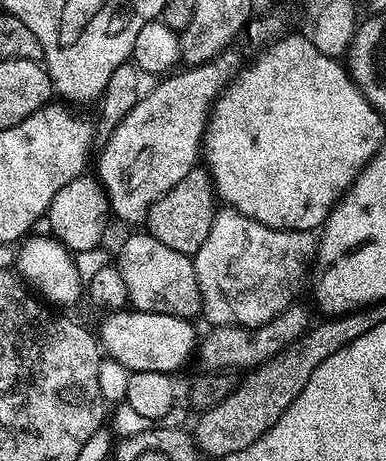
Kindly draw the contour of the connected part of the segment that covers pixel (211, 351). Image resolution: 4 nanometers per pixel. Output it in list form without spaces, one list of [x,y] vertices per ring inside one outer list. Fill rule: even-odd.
[[[296,302],[291,307],[273,318],[268,324],[261,325],[260,328],[241,328],[238,326],[215,326],[210,329],[211,333],[207,337],[200,339],[197,344],[197,360],[204,365],[204,369],[221,372],[224,370],[250,370],[259,364],[264,364],[266,360],[271,360],[280,352],[289,347],[293,341],[303,337],[303,333],[309,327],[307,312]]]

